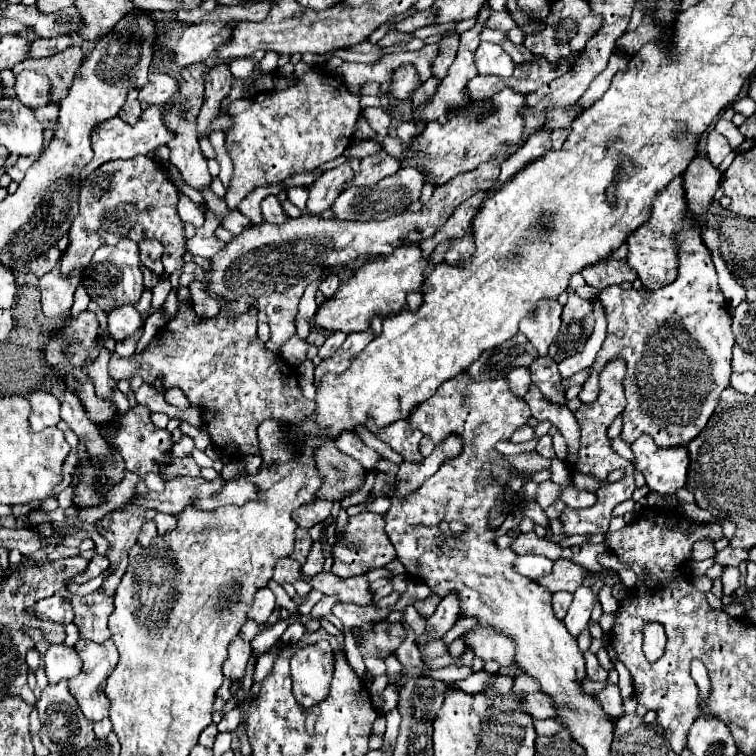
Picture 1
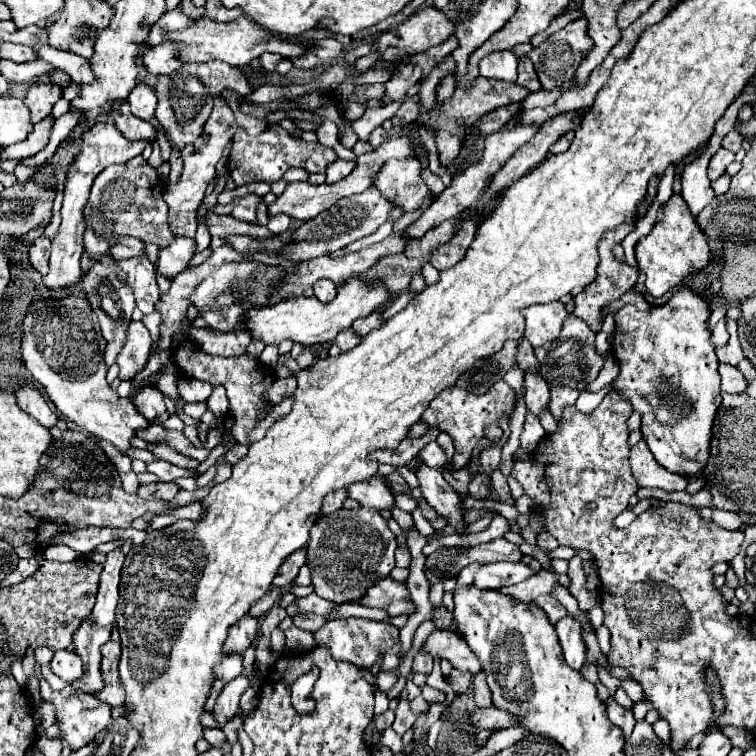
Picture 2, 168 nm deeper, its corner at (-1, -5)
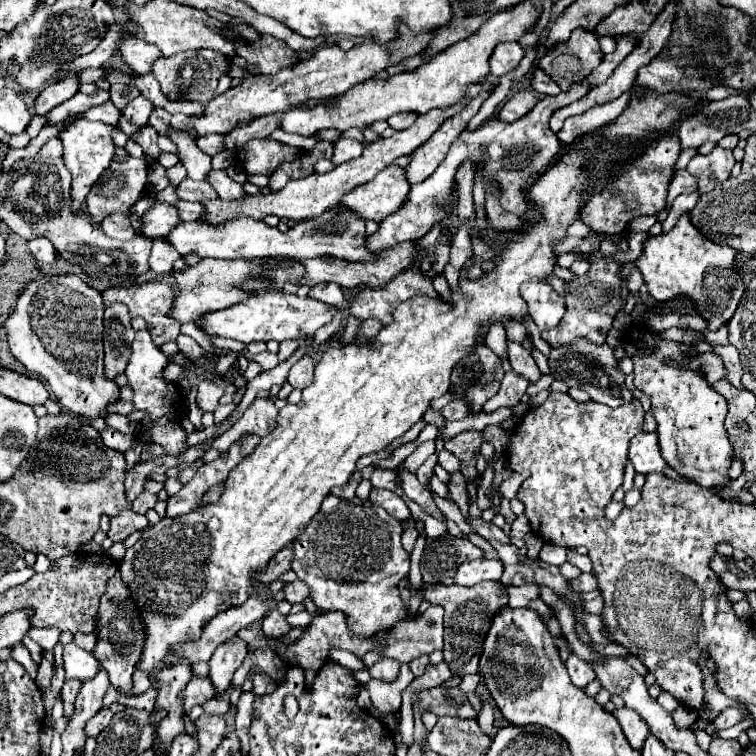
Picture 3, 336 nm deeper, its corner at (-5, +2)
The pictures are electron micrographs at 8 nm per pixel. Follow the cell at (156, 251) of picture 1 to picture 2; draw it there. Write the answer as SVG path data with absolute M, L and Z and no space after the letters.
M119 238L119 240L115 242L115 246L111 246L109 254L111 254L115 260L139 256L139 254L143 254L143 242L135 240L135 238Z

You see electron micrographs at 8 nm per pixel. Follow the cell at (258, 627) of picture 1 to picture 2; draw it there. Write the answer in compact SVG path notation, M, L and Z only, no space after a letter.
M237 654L223 658L223 662L219 662L219 666L215 666L215 676L223 682L229 682L231 678L237 678L239 674L243 674L243 664L241 664L241 656L237 656Z

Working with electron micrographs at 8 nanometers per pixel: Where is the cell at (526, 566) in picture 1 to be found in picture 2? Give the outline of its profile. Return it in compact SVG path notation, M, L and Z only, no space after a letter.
M495 562L495 564L485 564L479 568L479 572L473 578L473 584L479 588L503 588L511 586L517 582L523 582L525 578L533 576L527 564L523 562Z

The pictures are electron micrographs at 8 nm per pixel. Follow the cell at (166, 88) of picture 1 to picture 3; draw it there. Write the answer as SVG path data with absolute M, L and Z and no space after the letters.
M139 95L139 97L135 97L131 103L127 103L123 115L127 117L129 123L133 123L133 125L137 125L137 127L143 127L143 125L147 125L153 109L155 109L155 105L153 105L149 99L145 99L143 95Z

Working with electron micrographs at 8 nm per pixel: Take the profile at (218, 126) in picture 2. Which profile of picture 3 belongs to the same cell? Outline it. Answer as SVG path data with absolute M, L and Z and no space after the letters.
M169 183L167 189L159 191L155 195L155 203L153 207L141 217L141 227L143 227L143 235L147 237L165 237L171 227L179 225L179 209L175 207L175 203L181 201L177 197L177 185Z

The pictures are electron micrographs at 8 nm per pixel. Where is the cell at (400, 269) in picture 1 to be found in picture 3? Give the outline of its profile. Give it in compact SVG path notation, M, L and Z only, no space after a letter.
M263 291L263 295L253 295L251 299L245 299L243 303L237 303L235 307L229 307L227 311L213 311L211 315L203 315L197 319L197 323L209 333L219 337L231 337L245 345L253 341L285 341L285 339L297 339L307 341L315 335L317 329L327 325L337 309L309 297L299 297L285 291Z

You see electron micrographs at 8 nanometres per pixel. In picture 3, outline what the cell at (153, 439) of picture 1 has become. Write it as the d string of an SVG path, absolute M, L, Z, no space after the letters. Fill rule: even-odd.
M45 275L39 281L29 283L17 305L15 311L9 315L5 327L7 327L7 341L11 353L31 371L33 375L41 375L47 385L51 387L51 393L61 403L61 407L73 415L85 417L85 419L97 419L101 415L107 415L107 407L119 401L119 385L115 381L105 379L105 367L103 367L103 299L97 289L83 283L77 275ZM65 305L65 317L49 317L55 315Z

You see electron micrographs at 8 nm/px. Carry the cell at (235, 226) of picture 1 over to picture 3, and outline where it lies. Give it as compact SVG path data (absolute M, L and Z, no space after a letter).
M181 201L179 203L179 213L183 221L197 221L205 217L205 207L203 203L191 203L191 201Z

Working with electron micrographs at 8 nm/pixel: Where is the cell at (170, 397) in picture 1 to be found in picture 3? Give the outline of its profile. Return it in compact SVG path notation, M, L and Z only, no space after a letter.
M201 381L197 387L197 405L203 411L215 411L219 397L223 395L223 389L217 385L209 385L207 381Z

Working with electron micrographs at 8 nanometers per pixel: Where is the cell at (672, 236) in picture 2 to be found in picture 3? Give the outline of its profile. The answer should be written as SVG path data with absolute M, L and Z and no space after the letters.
M683 213L669 233L659 233L643 243L643 253L635 263L649 287L649 295L657 301L671 301L677 295L687 295L699 305L699 311L703 303L701 315L709 321L709 329L717 331L731 319L745 291L733 259L735 249L709 241L691 225L689 213Z

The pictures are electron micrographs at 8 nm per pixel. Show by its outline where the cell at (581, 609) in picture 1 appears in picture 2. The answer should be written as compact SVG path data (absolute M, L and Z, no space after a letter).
M565 616L559 622L555 622L555 632L559 636L559 644L563 648L563 658L567 666L571 666L573 670L581 670L581 666L585 664L585 646L579 622L571 616Z

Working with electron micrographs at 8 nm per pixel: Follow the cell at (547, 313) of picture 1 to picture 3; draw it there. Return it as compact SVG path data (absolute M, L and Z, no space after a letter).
M523 283L521 295L529 305L529 315L533 323L541 331L557 327L567 311L565 301L553 291L549 283Z

